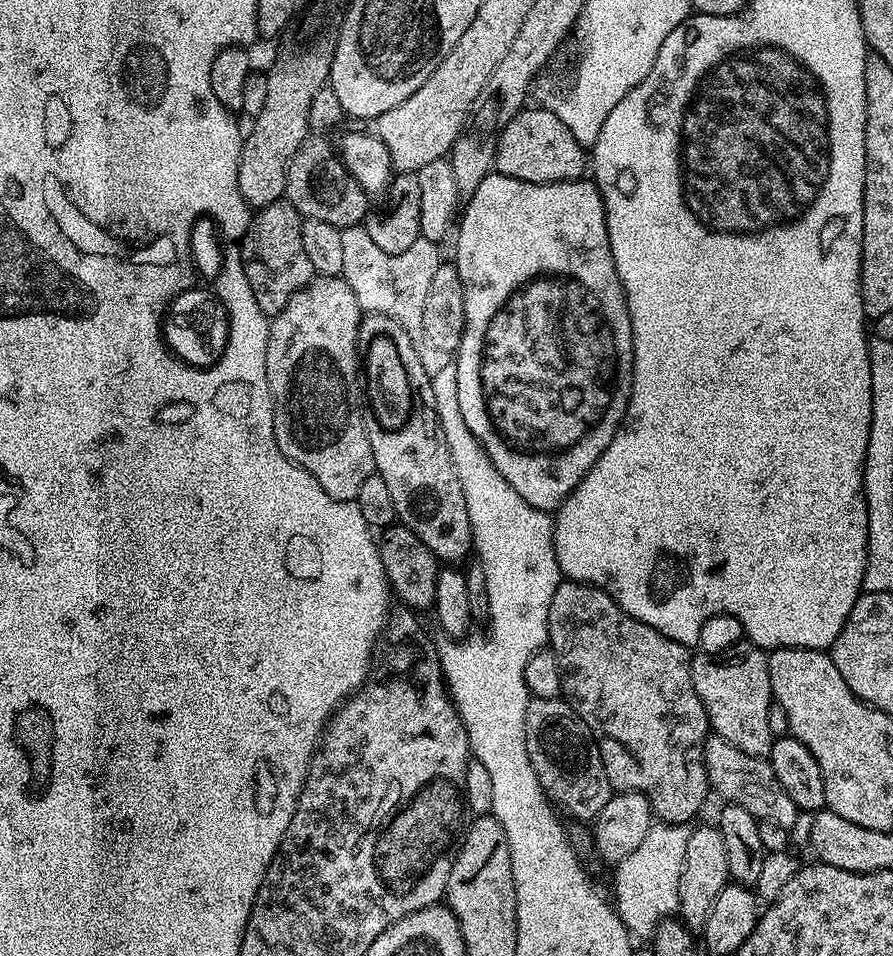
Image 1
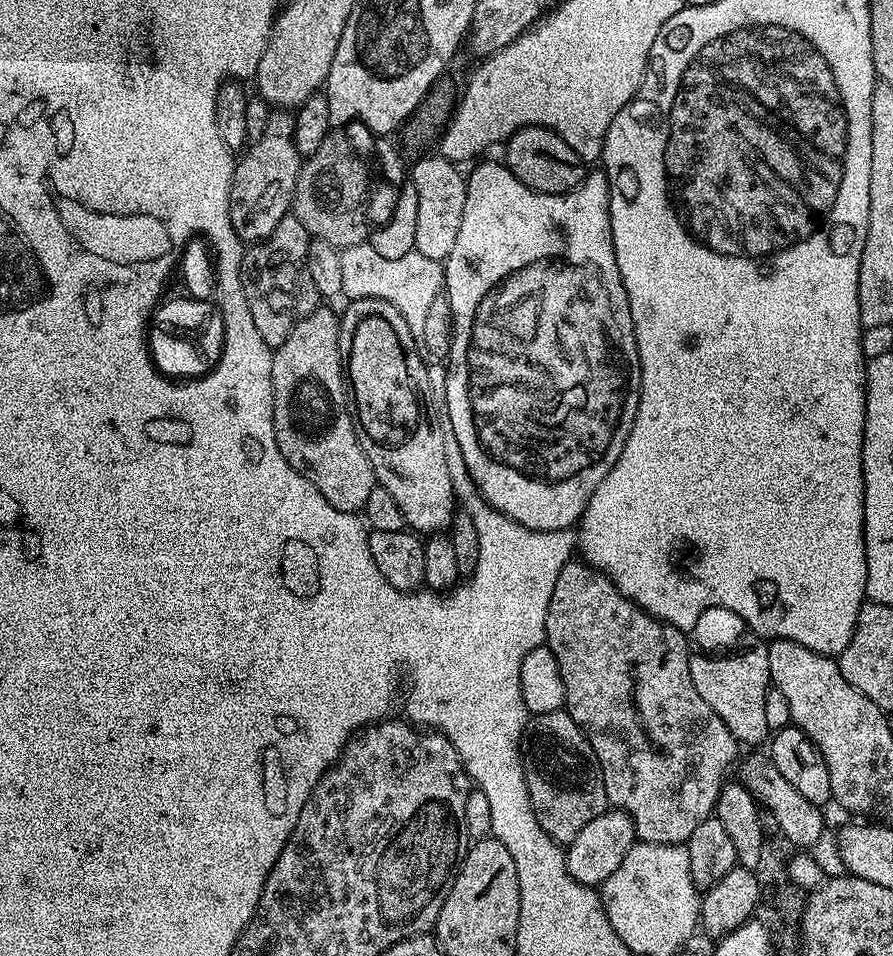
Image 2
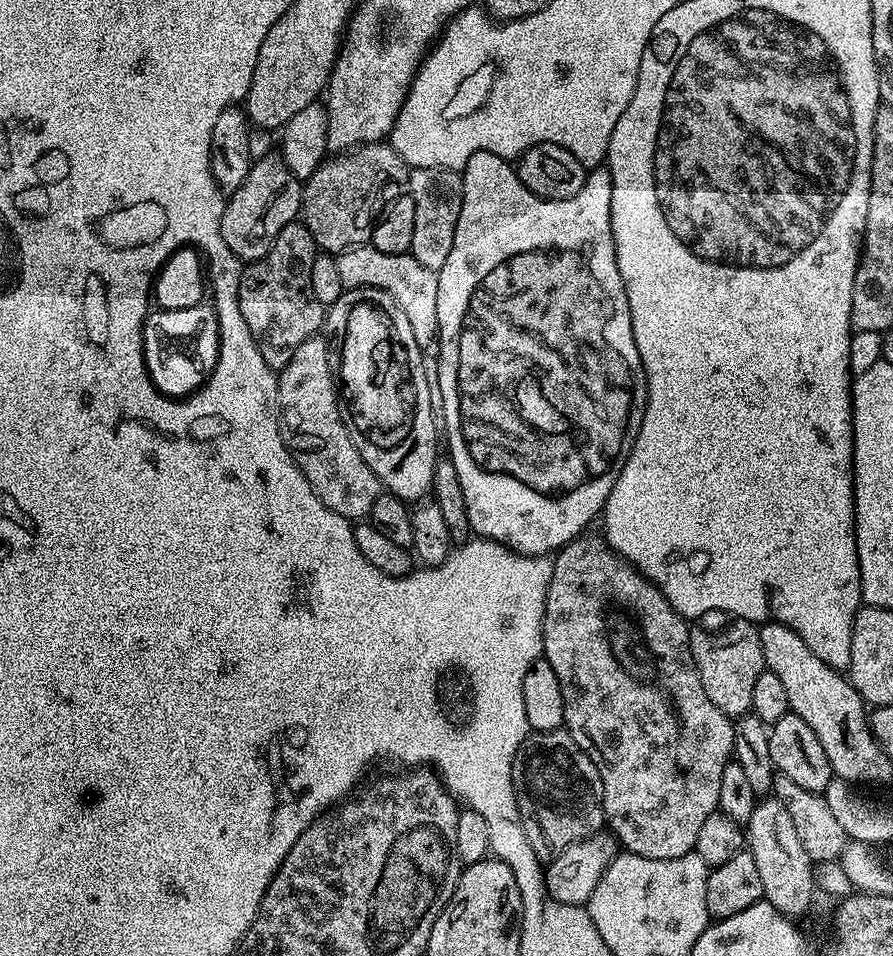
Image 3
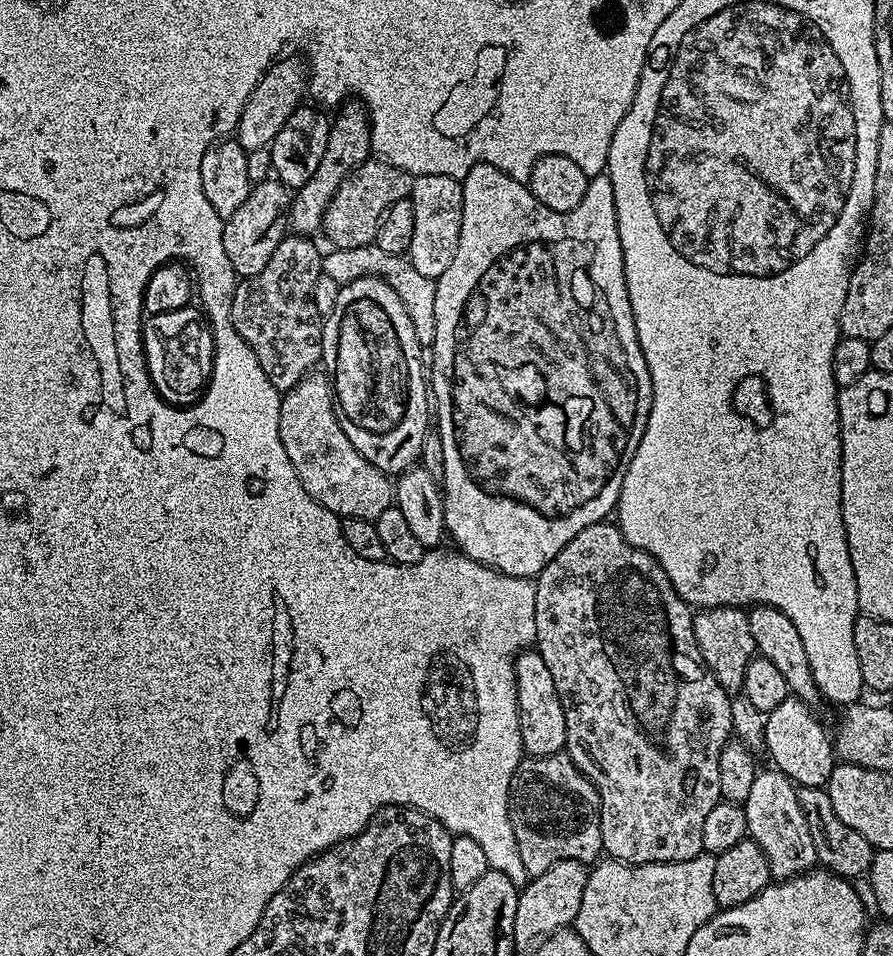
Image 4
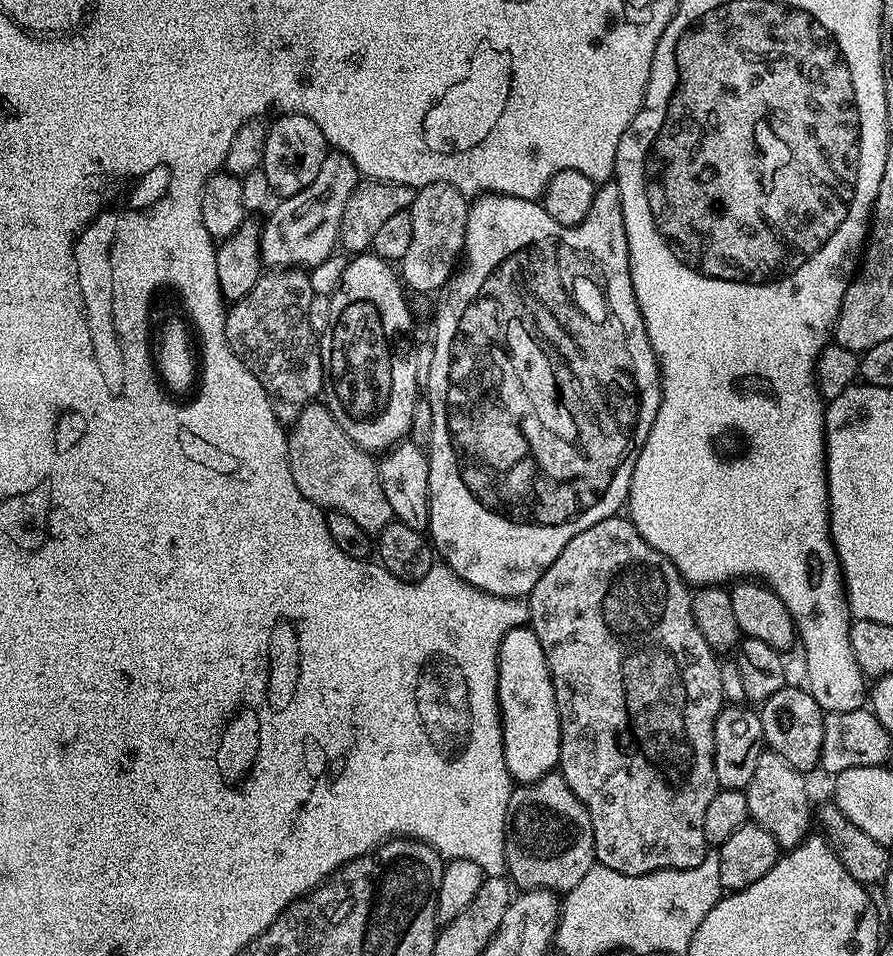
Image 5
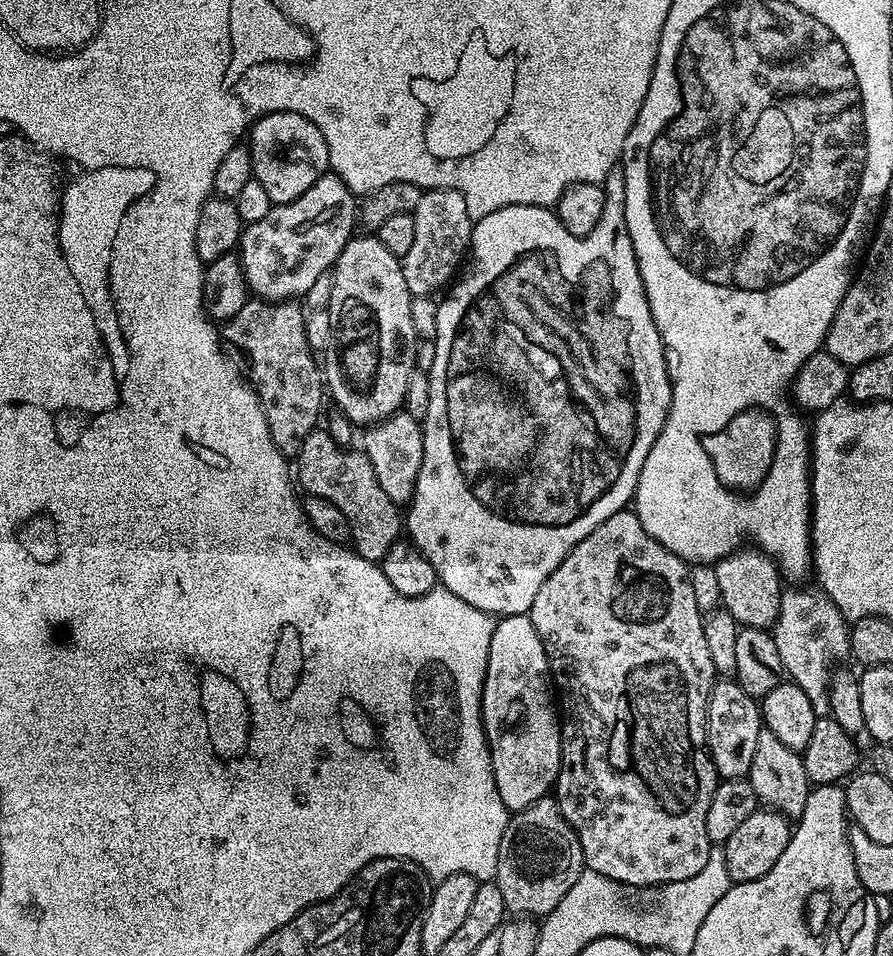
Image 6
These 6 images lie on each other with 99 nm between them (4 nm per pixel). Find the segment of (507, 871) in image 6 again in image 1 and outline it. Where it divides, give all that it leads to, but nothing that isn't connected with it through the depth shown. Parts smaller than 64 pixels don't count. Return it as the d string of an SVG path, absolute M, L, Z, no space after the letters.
M532 698L526 706L524 729L530 766L534 766L534 774L538 774L538 782L548 799L561 813L569 812L576 820L595 821L614 789L606 778L600 748L586 722L563 698Z

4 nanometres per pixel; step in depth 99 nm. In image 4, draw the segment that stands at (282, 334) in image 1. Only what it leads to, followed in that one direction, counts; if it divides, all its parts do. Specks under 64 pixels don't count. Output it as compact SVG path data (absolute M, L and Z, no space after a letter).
M313 370L280 397L280 437L286 446L286 458L294 466L306 494L326 510L341 518L362 518L373 522L382 510L393 507L394 484L385 473L379 472L346 438L338 409L334 403L334 384Z

